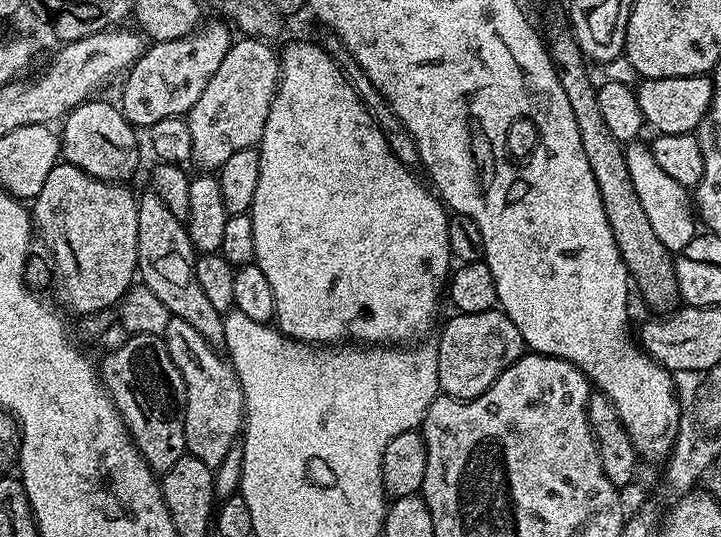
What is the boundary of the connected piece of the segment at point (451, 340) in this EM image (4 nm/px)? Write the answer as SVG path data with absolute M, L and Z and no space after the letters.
M503 310L462 312L440 332L436 344L441 393L456 400L478 398L514 361L525 355L526 345L518 326Z

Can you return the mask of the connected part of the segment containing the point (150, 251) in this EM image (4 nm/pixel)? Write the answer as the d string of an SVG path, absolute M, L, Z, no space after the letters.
M146 190L145 192L143 195L140 194L137 199L139 210L138 258L136 259L136 263L141 283L164 303L171 317L189 322L190 326L194 327L194 330L198 331L198 334L202 334L209 344L213 346L223 345L226 322L223 322L223 315L217 308L211 305L210 298L207 298L206 294L203 293L202 286L198 285L196 251L189 240L187 225L163 205L162 198L159 198L156 192L151 190Z

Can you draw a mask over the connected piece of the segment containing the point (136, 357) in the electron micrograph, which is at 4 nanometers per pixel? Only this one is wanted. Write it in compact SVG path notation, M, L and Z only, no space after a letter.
M129 335L125 344L120 344L98 368L102 383L112 400L120 416L124 420L124 427L132 435L132 443L142 455L144 461L150 465L153 472L163 474L178 462L180 456L186 452L186 434L184 433L184 403L186 402L186 390L182 382L182 374L178 366L170 358L163 339L159 335Z

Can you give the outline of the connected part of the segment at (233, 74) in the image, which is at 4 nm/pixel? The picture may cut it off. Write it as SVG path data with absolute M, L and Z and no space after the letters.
M240 38L233 43L232 49L222 58L218 70L206 82L206 90L198 97L198 102L187 112L186 121L193 138L193 161L201 164L201 169L218 170L234 154L234 150L256 148L262 138L262 130L266 130L266 114L270 114L270 106L274 102L276 87L280 81L280 58L277 49L271 43L259 38Z

